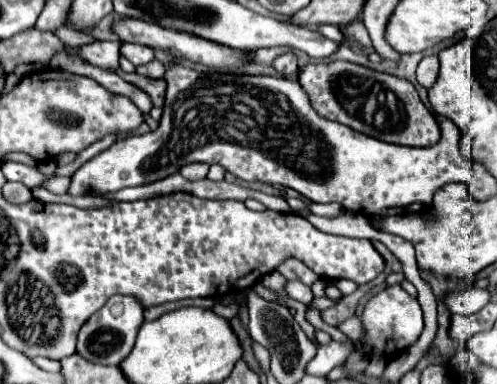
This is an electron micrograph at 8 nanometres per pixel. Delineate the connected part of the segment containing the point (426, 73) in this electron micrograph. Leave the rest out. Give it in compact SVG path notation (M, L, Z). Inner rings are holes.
M430 55L430 57L424 57L418 65L418 83L422 83L426 89L430 89L438 77L438 57L436 55Z

